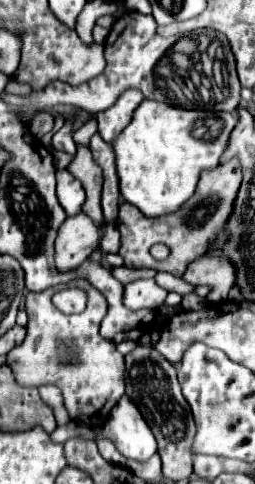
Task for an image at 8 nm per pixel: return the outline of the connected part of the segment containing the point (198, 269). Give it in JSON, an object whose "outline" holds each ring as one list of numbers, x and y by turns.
{"outline":[[200,257,186,269,184,277,192,285,212,285,212,293,206,297,212,303,226,303,228,291,236,281,234,265,228,257]]}

